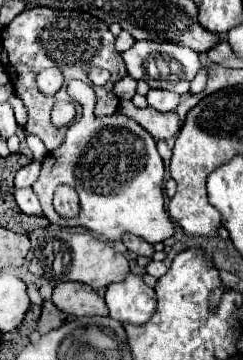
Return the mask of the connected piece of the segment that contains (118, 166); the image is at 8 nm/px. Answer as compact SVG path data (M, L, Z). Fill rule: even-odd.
M83 112L81 120L67 128L63 144L45 156L41 174L31 188L51 224L67 228L81 226L109 242L121 242L123 234L135 234L155 244L175 232L175 224L163 208L163 172L163 160L153 136L135 120L119 112L103 118L97 118L93 112ZM59 184L69 184L79 194L81 210L75 220L63 220L53 210L53 190Z

